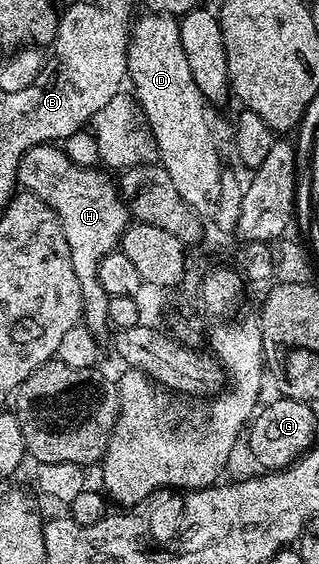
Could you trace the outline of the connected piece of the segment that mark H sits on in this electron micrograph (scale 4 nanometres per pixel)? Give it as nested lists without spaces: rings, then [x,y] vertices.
[[[58,144],[33,146],[20,160],[20,168],[18,169],[18,186],[25,188],[31,194],[35,194],[40,200],[44,200],[44,204],[48,204],[48,208],[52,208],[58,214],[64,232],[64,240],[68,240],[68,248],[72,256],[72,268],[76,272],[76,280],[80,280],[82,318],[85,326],[100,340],[107,337],[106,330],[111,329],[111,324],[108,316],[110,295],[104,292],[104,288],[100,284],[98,269],[106,256],[111,254],[113,250],[119,249],[126,227],[132,222],[127,203],[124,201],[115,179],[113,177],[110,179],[105,173],[109,174],[102,168],[76,164],[67,156],[65,149]]]

